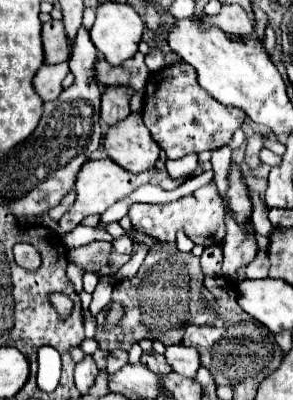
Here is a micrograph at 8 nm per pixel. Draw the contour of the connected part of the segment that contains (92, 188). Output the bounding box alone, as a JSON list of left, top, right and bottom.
[59,159,187,233]

